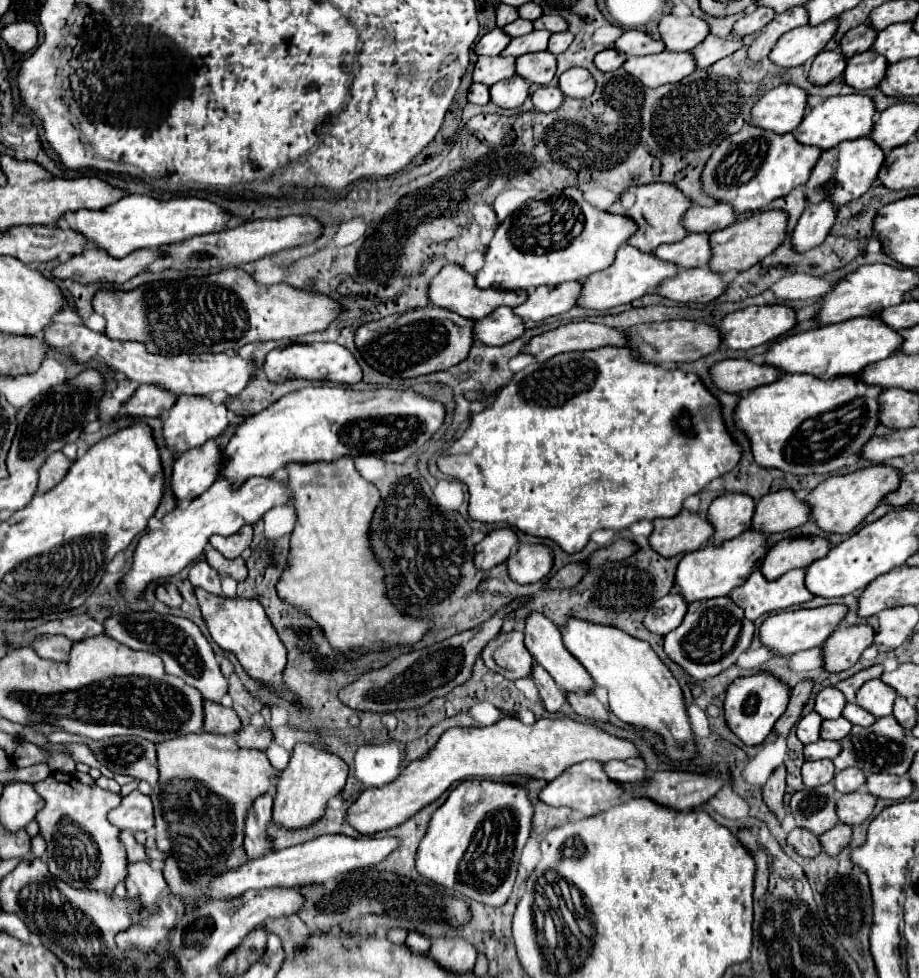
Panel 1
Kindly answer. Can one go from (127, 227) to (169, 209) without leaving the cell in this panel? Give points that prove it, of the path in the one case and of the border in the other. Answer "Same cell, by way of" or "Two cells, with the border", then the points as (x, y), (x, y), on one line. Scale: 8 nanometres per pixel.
Same cell, by way of (146, 213)

